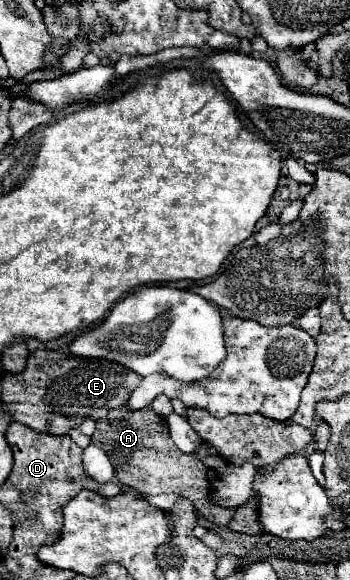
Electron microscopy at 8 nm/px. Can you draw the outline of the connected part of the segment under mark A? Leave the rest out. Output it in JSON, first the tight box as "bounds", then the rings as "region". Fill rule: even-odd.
{"bounds":[91,402,233,526],"region":[[[125,402],[119,408],[113,408],[103,420],[97,420],[97,428],[91,436],[93,444],[105,448],[109,452],[109,458],[113,460],[117,480],[121,486],[131,486],[139,492],[145,494],[179,494],[187,500],[193,502],[195,510],[199,516],[205,520],[217,524],[217,526],[227,526],[233,512],[229,508],[219,508],[213,502],[209,502],[209,488],[207,488],[207,470],[203,462],[193,456],[181,452],[167,428],[167,420],[157,416],[151,406],[139,408],[139,410],[129,410],[129,404]]]}

